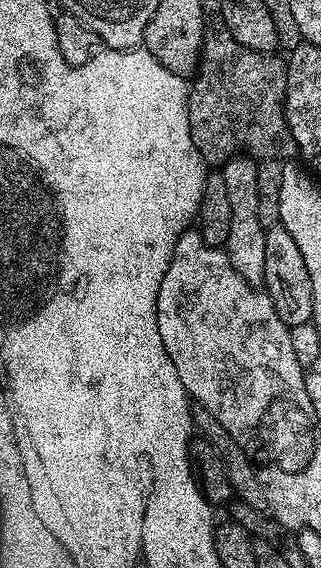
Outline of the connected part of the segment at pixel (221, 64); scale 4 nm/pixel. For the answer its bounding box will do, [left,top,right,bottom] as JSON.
[189,29,298,165]

